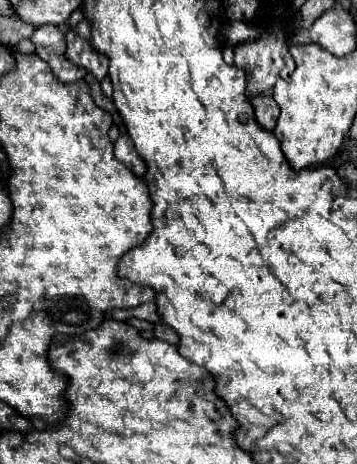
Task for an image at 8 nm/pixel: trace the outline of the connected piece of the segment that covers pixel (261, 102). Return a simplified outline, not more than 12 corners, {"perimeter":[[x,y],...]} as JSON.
{"perimeter":[[253,97],[257,123],[271,131],[279,117],[273,97]]}

